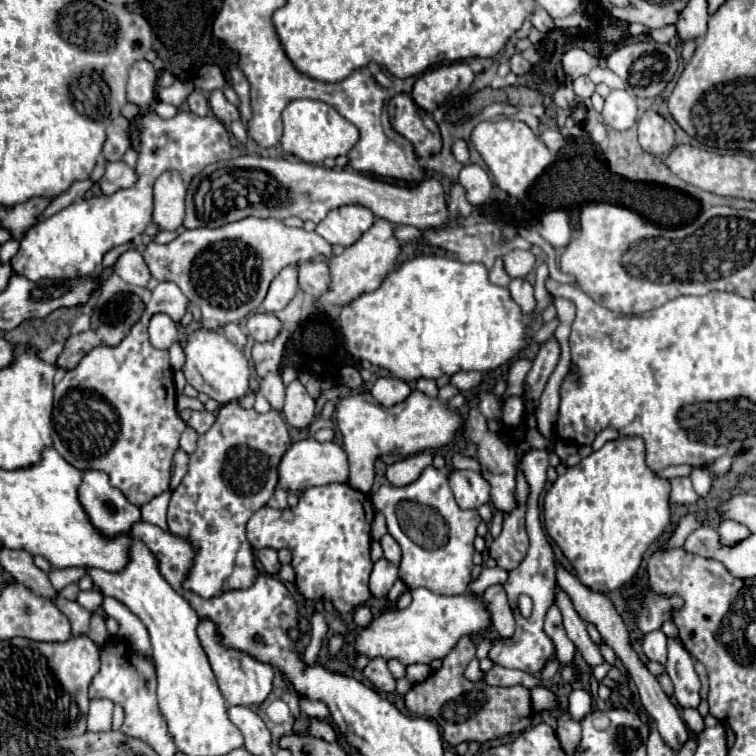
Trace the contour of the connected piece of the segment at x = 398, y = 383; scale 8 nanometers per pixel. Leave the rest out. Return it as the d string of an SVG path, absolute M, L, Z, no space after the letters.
M381 377L375 381L371 395L375 397L377 403L381 403L383 407L393 407L395 403L401 403L403 399L407 399L407 395L411 393L411 387L397 377Z

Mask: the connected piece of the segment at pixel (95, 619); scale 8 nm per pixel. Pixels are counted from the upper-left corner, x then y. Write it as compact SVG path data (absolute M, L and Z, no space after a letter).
M93 613L91 617L91 631L89 631L89 637L95 641L95 643L101 643L107 639L107 627L105 627L105 617L99 615L99 613Z

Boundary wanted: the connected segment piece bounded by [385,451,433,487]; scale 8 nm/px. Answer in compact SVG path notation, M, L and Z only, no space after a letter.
M423 451L423 453L411 455L407 459L401 459L393 465L389 465L385 471L385 477L389 479L391 485L403 487L403 485L413 483L423 473L423 469L429 467L431 463L433 463L433 455L429 451Z

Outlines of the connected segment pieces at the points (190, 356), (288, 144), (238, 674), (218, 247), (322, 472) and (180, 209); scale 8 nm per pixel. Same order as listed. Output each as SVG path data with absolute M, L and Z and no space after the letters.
M207 329L193 331L185 343L185 355L187 361L183 365L183 373L187 383L193 385L197 391L205 393L209 399L215 399L219 405L239 401L249 391L249 363L245 355L221 333Z
M295 99L283 111L281 145L287 153L307 163L321 163L327 157L347 155L359 141L359 131L353 123L341 117L331 105L313 99Z
M203 619L199 623L197 635L201 639L201 645L209 657L209 663L213 667L213 673L217 677L219 689L225 697L225 701L229 705L259 705L267 699L267 695L271 693L271 683L273 683L273 675L275 675L275 667L271 663L263 663L259 659L255 659L253 655L245 653L245 651L235 651L229 649L221 643L221 635L219 635L219 627L215 621L211 619Z
M247 217L217 229L185 229L177 239L173 239L169 245L157 245L149 243L143 259L151 271L151 275L159 281L173 281L179 285L179 289L185 293L185 297L193 303L199 305L201 309L201 323L207 329L219 329L223 323L239 323L243 317L247 317L251 311L255 311L271 285L271 279L275 275L293 263L299 261L311 261L315 257L333 257L333 247L315 231L307 233L305 229L295 229L287 227L277 219L257 219L257 217Z
M315 439L297 441L285 451L285 455L277 467L277 475L279 475L277 485L289 493L297 493L297 491L303 491L303 489L315 487L315 485L347 483L347 479L349 479L347 455L339 445L335 445L331 441L329 443L317 443Z
M167 171L155 181L153 223L161 231L175 231L185 219L185 183L177 171Z

